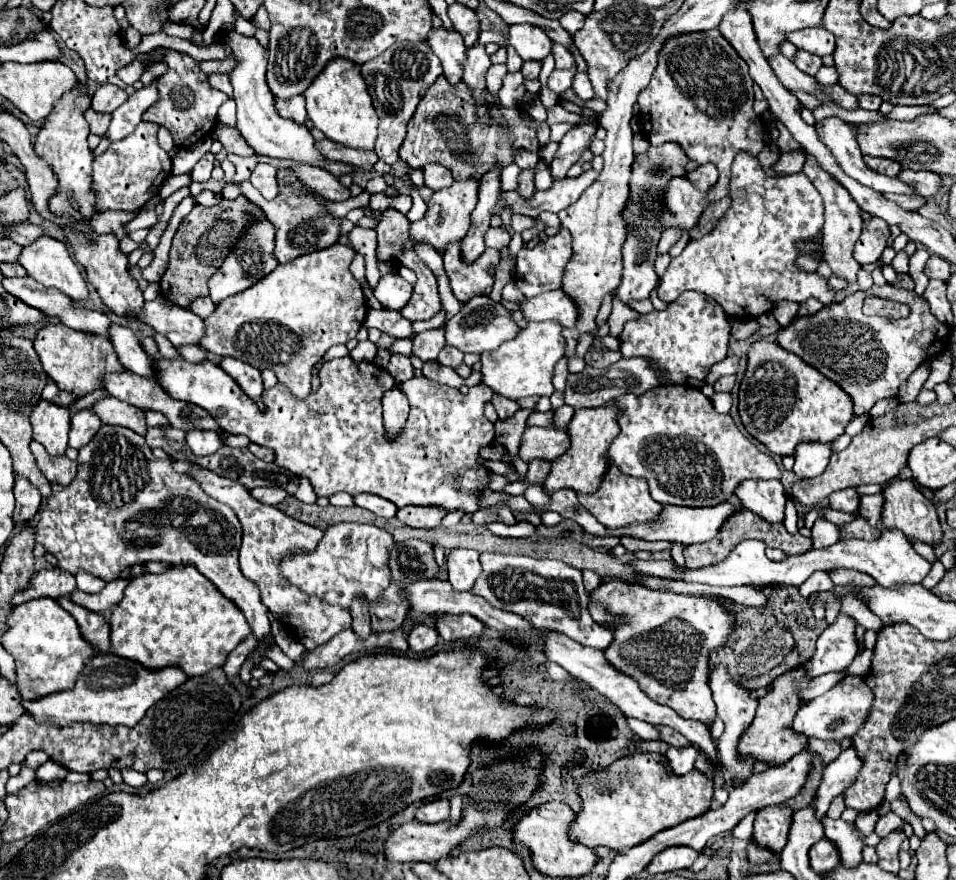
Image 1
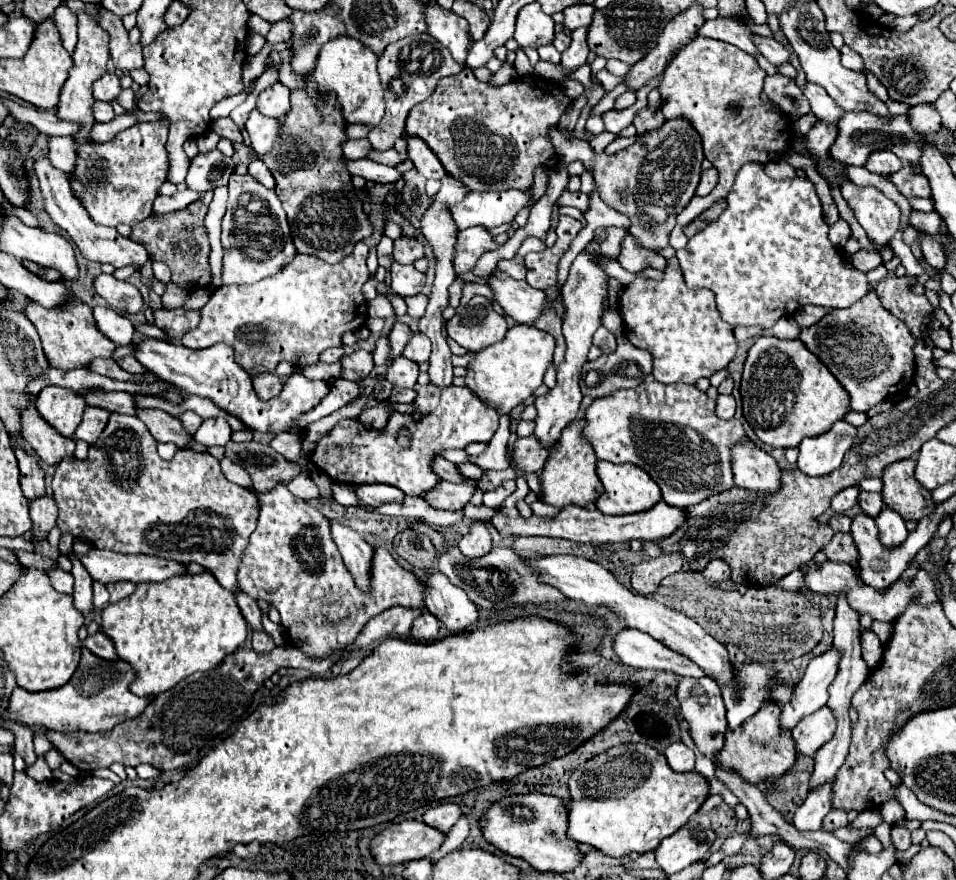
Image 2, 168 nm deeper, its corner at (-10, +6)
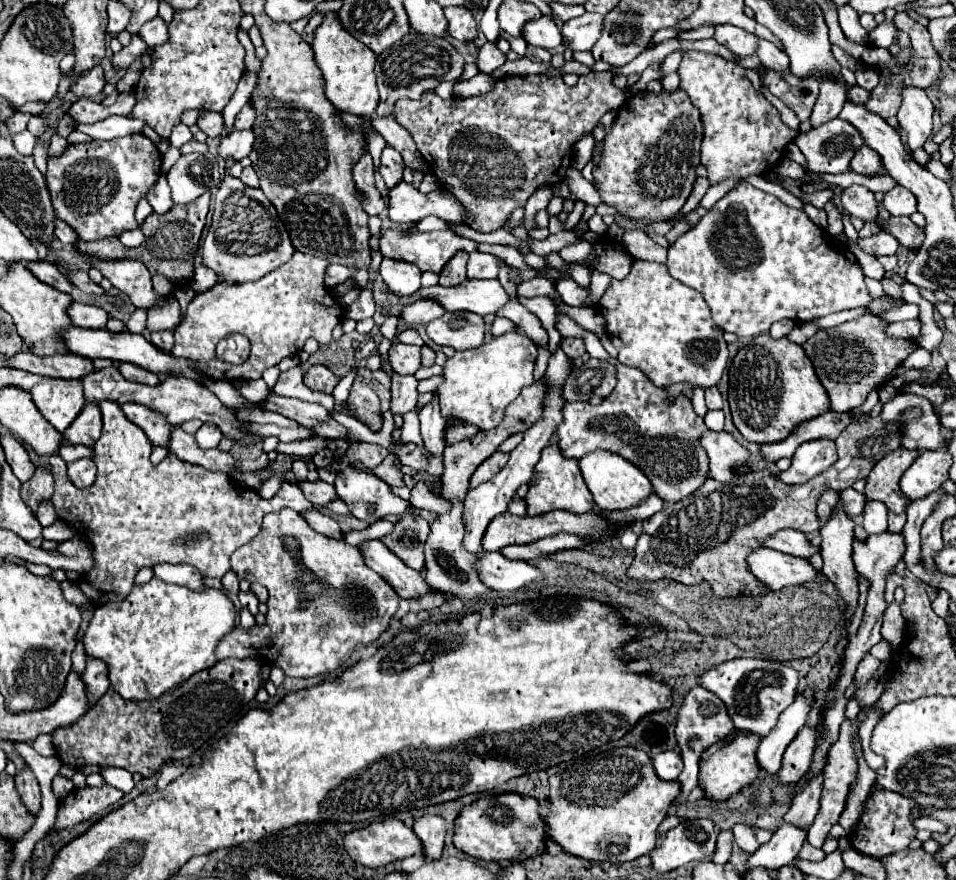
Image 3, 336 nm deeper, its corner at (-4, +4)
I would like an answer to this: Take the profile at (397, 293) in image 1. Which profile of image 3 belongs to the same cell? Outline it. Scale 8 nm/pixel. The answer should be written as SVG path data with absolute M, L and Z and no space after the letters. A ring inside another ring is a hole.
M382 259L380 275L382 275L384 283L400 297L412 295L412 293L416 293L420 289L422 271L414 263Z

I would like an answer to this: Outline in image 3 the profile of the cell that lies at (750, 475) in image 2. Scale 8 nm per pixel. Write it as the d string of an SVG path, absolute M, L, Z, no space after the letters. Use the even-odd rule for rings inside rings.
M706 431L700 437L700 443L708 453L710 477L716 481L728 483L734 477L734 467L742 467L742 463L748 463L750 453L726 431Z

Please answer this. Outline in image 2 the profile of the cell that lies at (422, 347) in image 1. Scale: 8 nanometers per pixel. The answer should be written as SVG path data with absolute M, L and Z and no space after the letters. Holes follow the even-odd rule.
M414 333L414 337L408 341L406 349L404 349L404 357L416 361L416 363L424 363L432 353L432 345L428 341L428 337L424 337L424 333Z

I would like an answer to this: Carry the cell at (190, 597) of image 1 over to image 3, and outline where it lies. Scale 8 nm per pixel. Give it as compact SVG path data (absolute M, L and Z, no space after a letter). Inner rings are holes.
M152 577L144 585L134 585L122 603L106 603L94 611L94 617L82 637L88 657L102 659L108 665L110 687L130 701L154 699L170 687L186 681L190 675L212 667L218 639L236 625L236 611L224 591L204 589L200 593L168 585Z

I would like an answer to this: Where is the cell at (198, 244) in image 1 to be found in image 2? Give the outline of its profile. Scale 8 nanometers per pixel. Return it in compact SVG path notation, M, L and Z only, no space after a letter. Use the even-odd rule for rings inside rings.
M194 201L186 209L168 213L164 217L150 215L148 221L142 221L140 225L136 225L130 235L130 239L146 245L154 261L164 261L172 269L172 283L186 289L188 293L200 287L208 287L212 279L210 263L208 263L210 241L208 241L208 231L202 223L206 211L208 211L208 205L204 201Z

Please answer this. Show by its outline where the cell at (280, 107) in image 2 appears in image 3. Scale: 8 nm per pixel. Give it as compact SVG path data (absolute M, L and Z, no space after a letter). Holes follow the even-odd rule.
M246 103L242 107L242 111L236 115L232 131L242 131L242 129L250 129L254 123L254 107L250 107L250 103Z

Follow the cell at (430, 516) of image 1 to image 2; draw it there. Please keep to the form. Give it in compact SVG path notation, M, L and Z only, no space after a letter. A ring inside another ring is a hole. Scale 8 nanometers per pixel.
M440 481L440 485L436 485L436 489L432 489L424 495L424 501L434 509L456 511L456 509L462 509L470 501L472 493L474 493L472 483Z

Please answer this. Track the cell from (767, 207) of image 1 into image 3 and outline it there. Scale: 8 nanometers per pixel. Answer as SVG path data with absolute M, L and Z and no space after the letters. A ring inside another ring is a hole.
M744 181L716 201L694 229L670 245L666 267L674 279L702 293L718 327L738 337L758 337L768 333L770 325L782 319L804 323L842 309L868 307L872 301L862 267L846 245L842 249L842 243L834 237L830 239L830 235L814 225L804 211L792 209L778 197Z

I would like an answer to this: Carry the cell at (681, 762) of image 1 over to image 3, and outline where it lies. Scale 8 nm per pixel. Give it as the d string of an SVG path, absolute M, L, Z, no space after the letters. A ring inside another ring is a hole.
M678 751L658 753L654 759L654 771L664 781L676 781L682 771L682 757Z

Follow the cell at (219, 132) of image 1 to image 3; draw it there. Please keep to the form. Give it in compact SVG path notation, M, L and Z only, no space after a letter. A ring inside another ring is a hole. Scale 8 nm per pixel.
M206 111L198 117L196 125L208 135L208 137L220 137L222 135L222 127L224 127L224 119L222 119L222 113L212 113L212 111Z

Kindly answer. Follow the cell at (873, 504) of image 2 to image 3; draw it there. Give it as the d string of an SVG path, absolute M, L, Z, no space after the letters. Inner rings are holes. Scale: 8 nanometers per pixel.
M848 487L846 491L840 493L840 501L842 501L844 511L846 511L850 517L854 517L854 515L862 515L864 505L866 505L866 497L864 497L862 493L854 491L852 487Z

